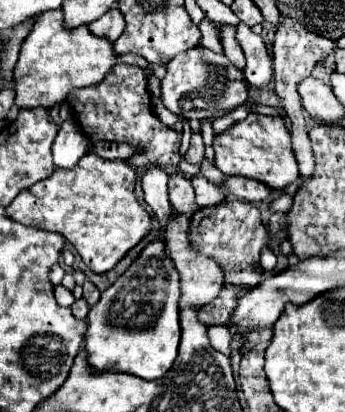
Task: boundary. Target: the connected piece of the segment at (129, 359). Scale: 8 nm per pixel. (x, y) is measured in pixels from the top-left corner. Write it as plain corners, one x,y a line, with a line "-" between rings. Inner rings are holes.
150,168
142,176
142,190
146,204
154,210
160,222
160,234
140,252
140,256
128,266
128,270
102,292
100,302
90,308
86,318
88,330
84,336
84,348
88,362
96,370
118,370
140,376
144,380
162,378
174,364
180,344
180,282
174,262
166,254
164,232
174,218
174,210
168,198
170,174
160,168

